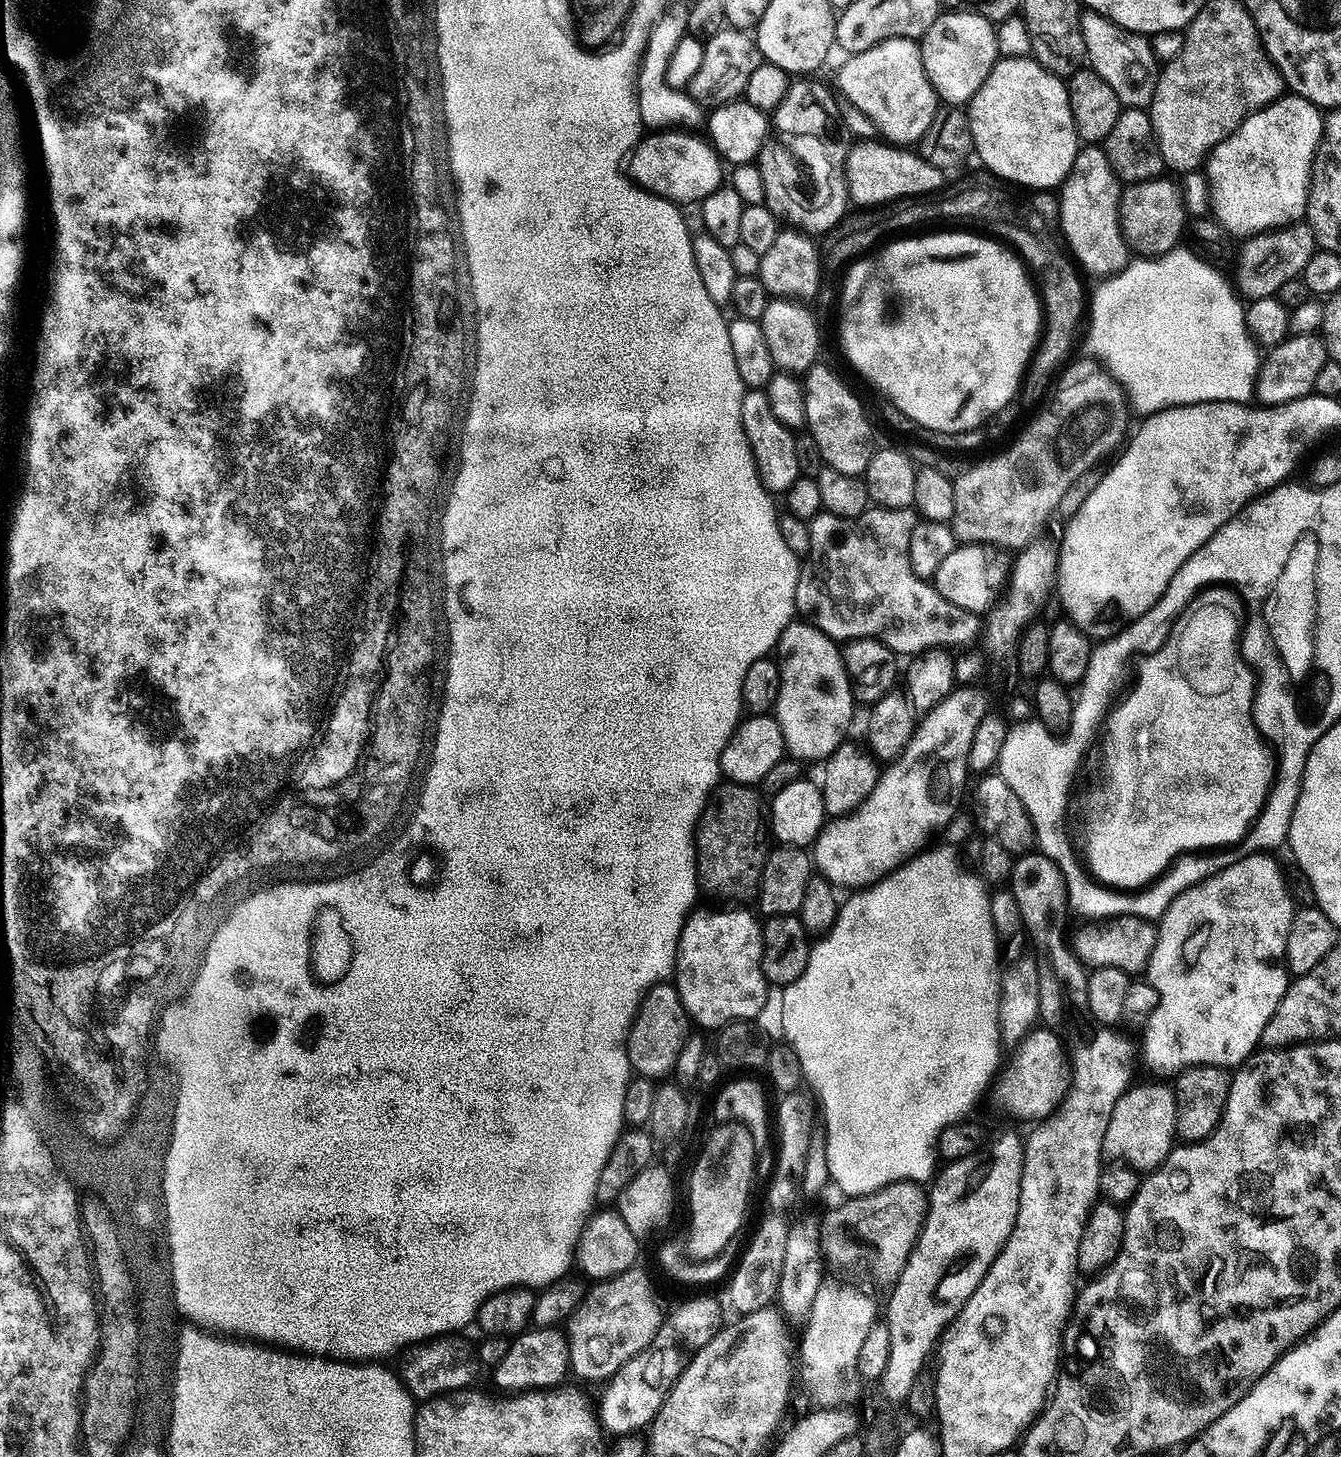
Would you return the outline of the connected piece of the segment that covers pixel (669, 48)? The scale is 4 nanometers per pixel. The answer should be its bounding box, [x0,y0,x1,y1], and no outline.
[634,2,704,130]

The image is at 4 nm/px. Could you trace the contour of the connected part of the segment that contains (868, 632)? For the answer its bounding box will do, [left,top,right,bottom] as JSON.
[796,506,960,650]

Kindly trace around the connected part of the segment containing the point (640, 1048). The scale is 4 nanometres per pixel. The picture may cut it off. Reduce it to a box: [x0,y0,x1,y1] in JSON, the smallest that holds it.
[632,986,694,1082]

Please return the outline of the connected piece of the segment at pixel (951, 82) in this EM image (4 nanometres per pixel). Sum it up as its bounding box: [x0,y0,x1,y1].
[915,10,998,106]

